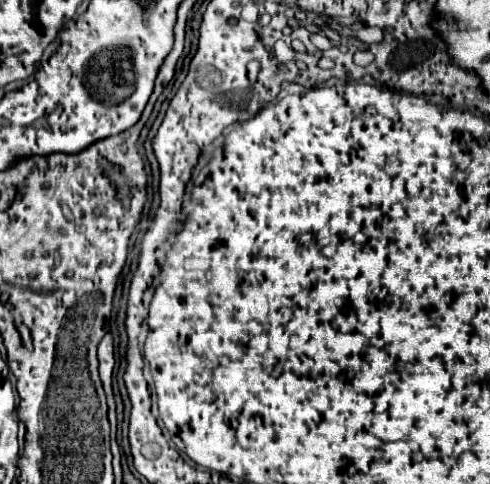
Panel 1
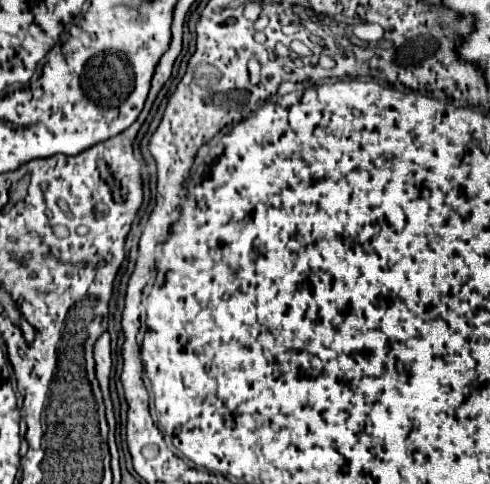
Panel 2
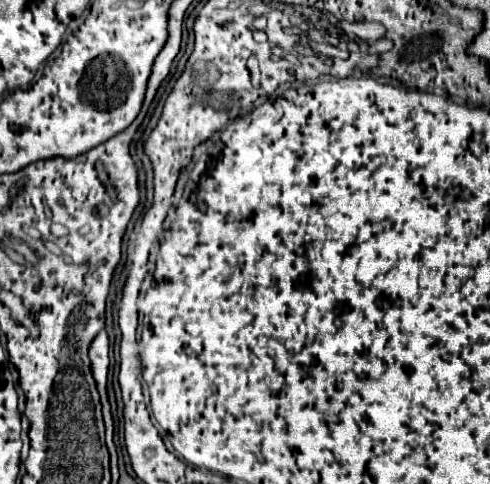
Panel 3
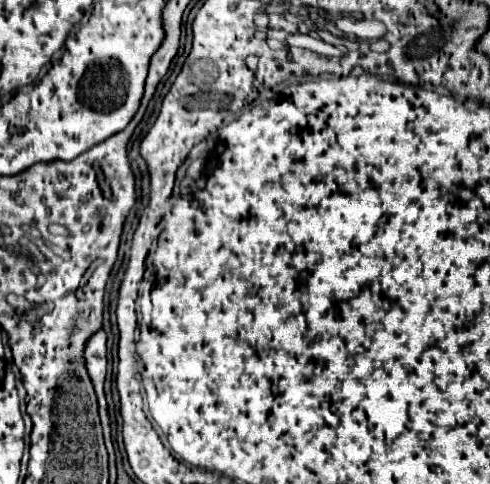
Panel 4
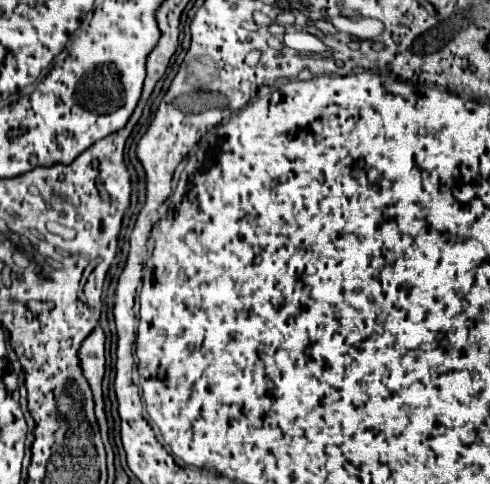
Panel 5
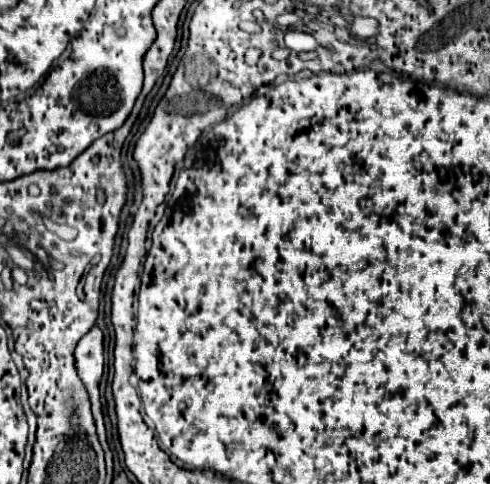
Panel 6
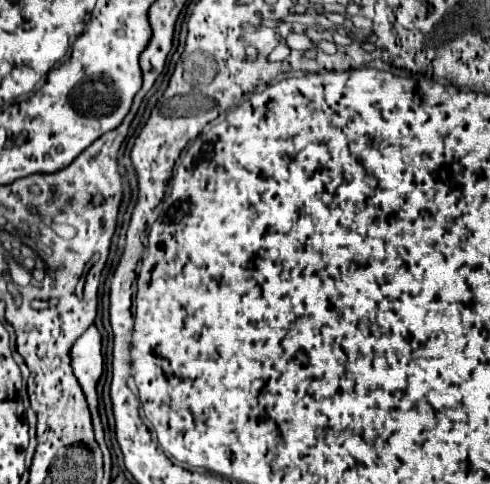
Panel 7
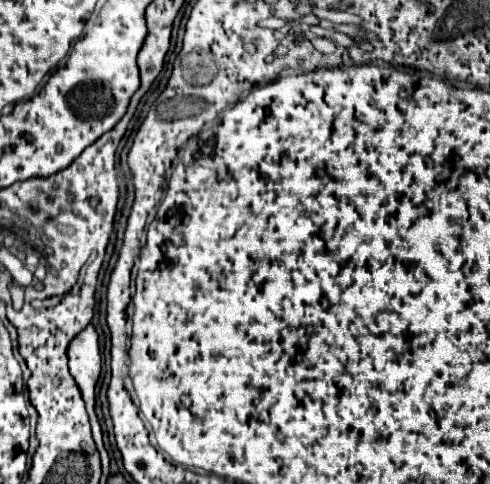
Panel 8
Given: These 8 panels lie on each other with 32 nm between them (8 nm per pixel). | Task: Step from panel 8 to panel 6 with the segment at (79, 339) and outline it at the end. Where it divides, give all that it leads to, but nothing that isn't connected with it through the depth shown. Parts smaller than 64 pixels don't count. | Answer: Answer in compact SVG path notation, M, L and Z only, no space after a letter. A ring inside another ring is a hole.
M94 326L76 346L76 368L80 368L80 378L90 392L96 428L100 436L104 436L104 416L100 402L100 380L104 374L104 334L98 326Z

